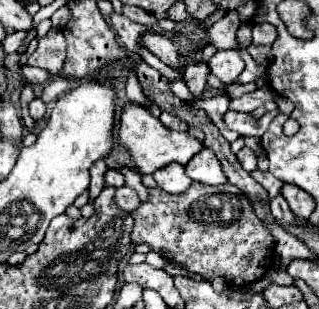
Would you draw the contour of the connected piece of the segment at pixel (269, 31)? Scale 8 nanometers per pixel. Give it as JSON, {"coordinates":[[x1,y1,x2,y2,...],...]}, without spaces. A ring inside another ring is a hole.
{"coordinates":[[268,22,254,24,252,34,254,34,254,38,252,38,254,44,272,44,276,40,276,36,278,36,276,28,272,24,268,24]]}

